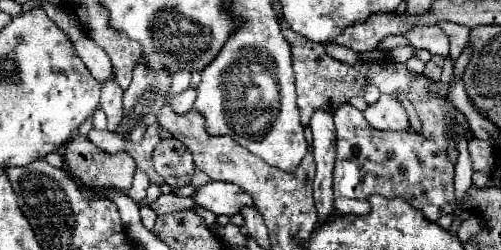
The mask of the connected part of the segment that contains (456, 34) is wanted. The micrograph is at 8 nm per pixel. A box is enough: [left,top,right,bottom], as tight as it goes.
[439,21,469,57]

